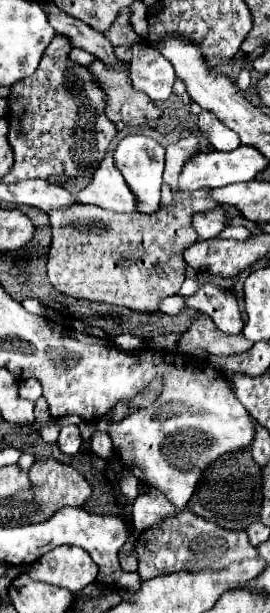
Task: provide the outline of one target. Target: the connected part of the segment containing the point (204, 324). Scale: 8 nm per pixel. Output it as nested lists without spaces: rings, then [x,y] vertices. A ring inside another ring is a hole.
[[[196,314],[190,326],[190,338],[180,340],[180,350],[186,356],[192,356],[196,348],[206,348],[210,354],[218,356],[230,356],[230,354],[242,354],[252,348],[252,342],[246,340],[242,334],[228,336],[212,324],[212,318],[206,314]]]

